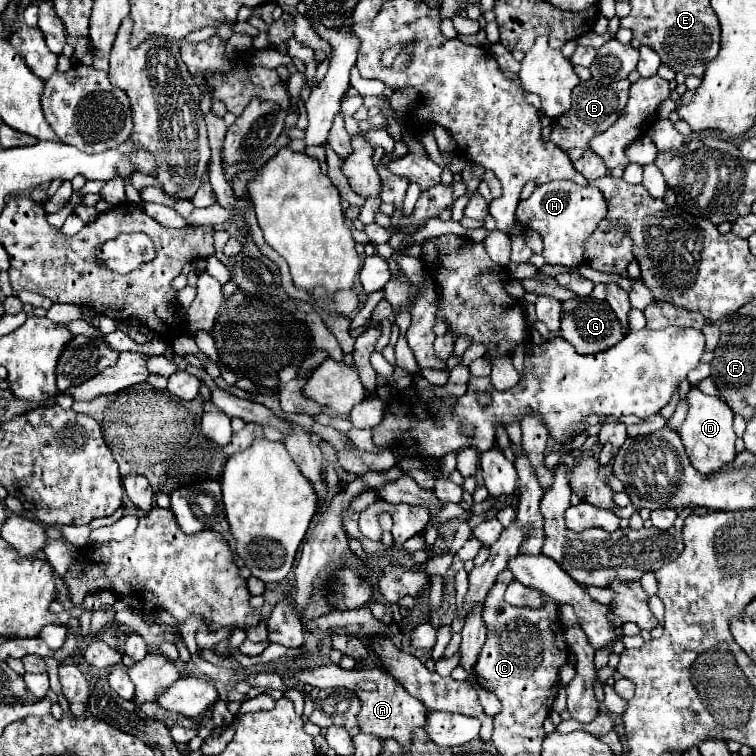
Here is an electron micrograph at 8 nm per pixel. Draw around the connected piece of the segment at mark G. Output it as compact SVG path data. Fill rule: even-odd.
M572 297L568 301L562 301L562 337L576 349L580 355L592 355L606 351L614 347L618 341L622 341L620 321L610 309L606 301L598 301L594 297Z

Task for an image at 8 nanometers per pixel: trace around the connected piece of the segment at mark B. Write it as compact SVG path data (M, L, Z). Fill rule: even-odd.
M594 79L578 83L572 89L572 107L552 121L550 141L554 145L558 145L562 151L566 151L572 161L580 159L590 149L590 145L588 145L590 139L596 133L606 131L622 115L622 109L626 107L626 101L628 101L628 89L630 89L628 79L614 81L610 85L598 85L598 81L594 81Z

